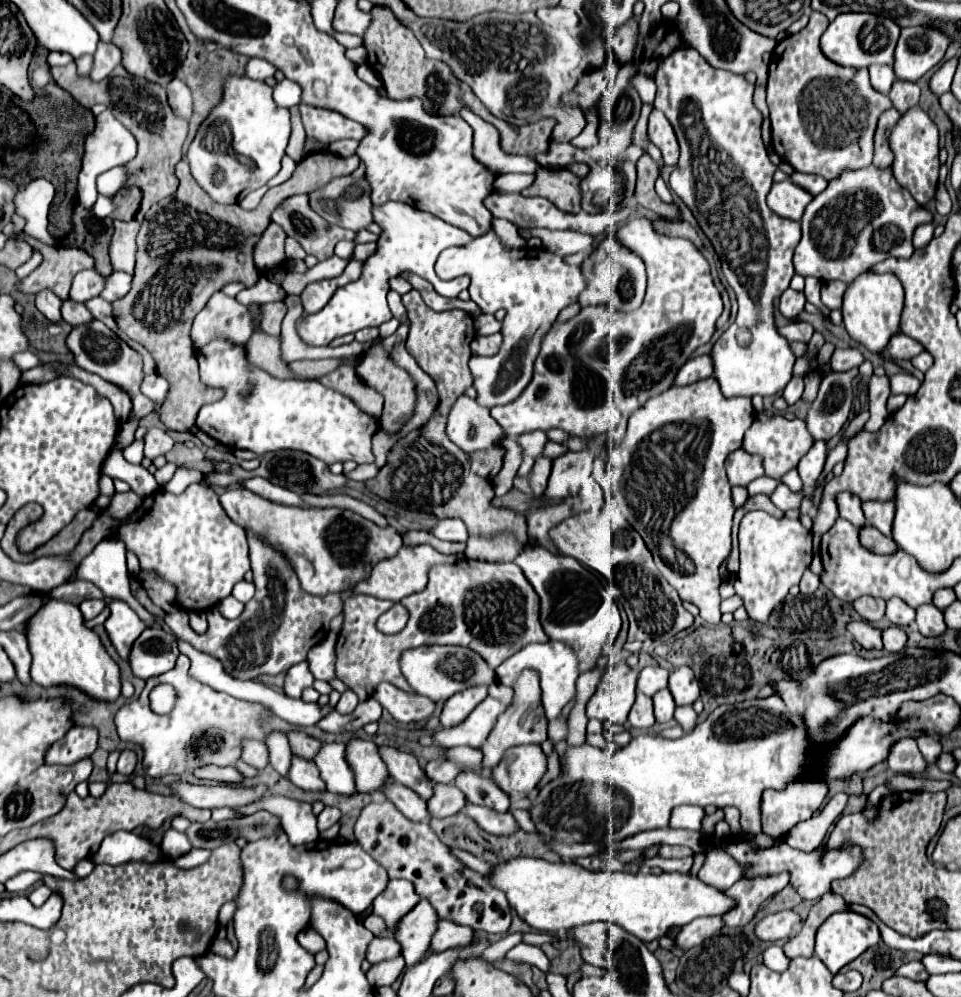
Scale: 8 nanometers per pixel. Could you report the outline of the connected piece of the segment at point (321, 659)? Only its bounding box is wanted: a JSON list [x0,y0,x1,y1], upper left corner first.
[308,632,336,682]

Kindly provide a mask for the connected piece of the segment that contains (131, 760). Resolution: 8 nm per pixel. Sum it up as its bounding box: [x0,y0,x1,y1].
[118,750,136,776]

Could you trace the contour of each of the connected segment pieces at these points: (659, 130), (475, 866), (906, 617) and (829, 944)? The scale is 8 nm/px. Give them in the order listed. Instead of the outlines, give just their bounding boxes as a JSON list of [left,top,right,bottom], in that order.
[[648,110,680,166],[452,850,492,876],[886,598,916,628],[816,910,880,974]]

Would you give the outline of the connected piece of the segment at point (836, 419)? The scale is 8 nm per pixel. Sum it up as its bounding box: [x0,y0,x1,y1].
[806,370,858,440]

